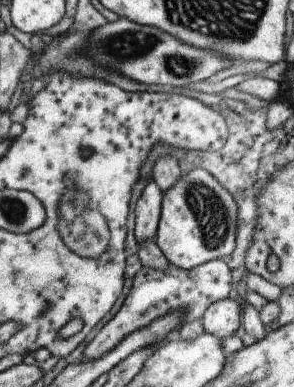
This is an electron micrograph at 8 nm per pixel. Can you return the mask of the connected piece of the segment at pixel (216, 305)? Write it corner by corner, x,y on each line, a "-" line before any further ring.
219,299
211,303
201,317
201,327
204,333
215,335
223,340
228,336
235,335
239,326
240,301
231,299

